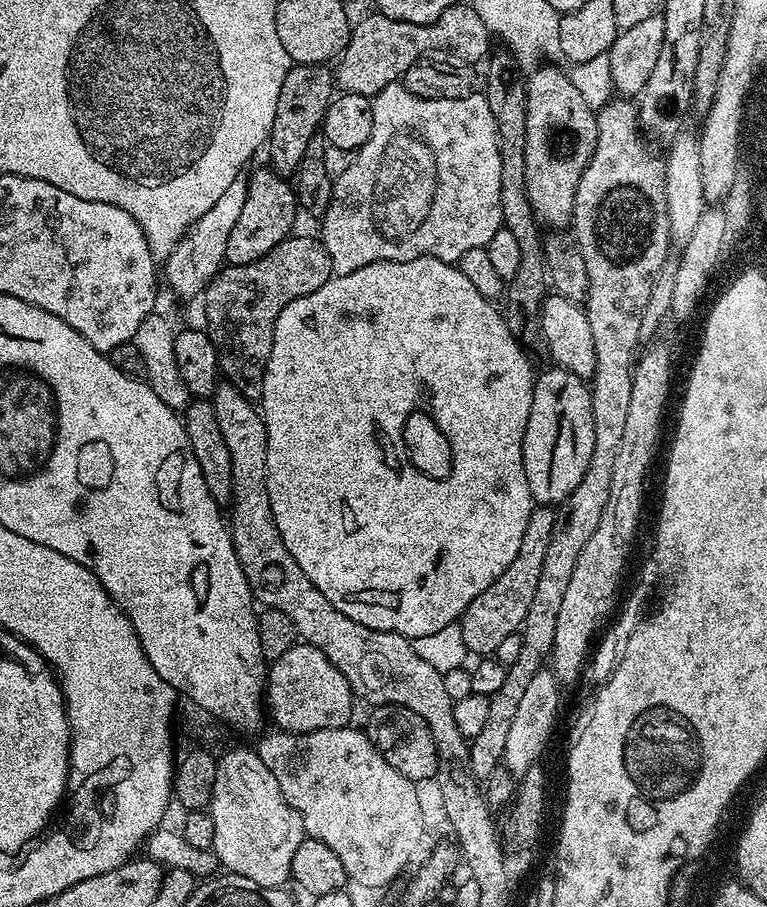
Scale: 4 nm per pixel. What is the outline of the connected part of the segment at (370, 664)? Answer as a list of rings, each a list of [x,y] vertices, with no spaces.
[[[231,382],[216,385],[216,393],[210,397],[218,426],[222,426],[222,438],[230,449],[232,463],[232,498],[230,505],[230,531],[232,545],[238,554],[238,562],[244,567],[246,582],[253,597],[264,608],[282,610],[282,614],[294,622],[296,635],[303,643],[314,646],[342,670],[350,682],[353,693],[358,694],[368,706],[397,704],[406,710],[414,710],[422,722],[426,722],[430,738],[436,747],[436,775],[434,785],[440,791],[444,803],[444,816],[452,832],[460,836],[464,828],[492,828],[496,824],[493,813],[485,800],[478,777],[470,766],[469,737],[458,730],[454,723],[454,703],[446,694],[444,673],[434,670],[423,658],[414,654],[414,646],[407,636],[393,632],[370,630],[346,618],[342,610],[334,610],[326,602],[326,594],[302,574],[302,566],[294,562],[270,510],[270,494],[266,490],[266,426],[257,405],[247,400]]]

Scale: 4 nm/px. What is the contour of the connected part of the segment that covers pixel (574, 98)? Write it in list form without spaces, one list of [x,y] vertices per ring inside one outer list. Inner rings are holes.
[[[540,66],[527,77],[526,194],[537,221],[548,230],[564,230],[572,223],[578,182],[598,142],[596,112],[560,66]]]

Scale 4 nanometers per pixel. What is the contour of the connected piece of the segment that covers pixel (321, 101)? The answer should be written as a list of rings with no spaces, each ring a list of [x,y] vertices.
[[[297,64],[286,74],[282,82],[282,90],[278,94],[278,110],[274,114],[274,126],[268,135],[266,153],[272,161],[270,167],[273,172],[281,174],[295,173],[302,162],[302,154],[306,154],[306,146],[310,146],[310,138],[314,138],[321,131],[324,115],[329,104],[334,99],[334,72],[331,67],[323,64]]]

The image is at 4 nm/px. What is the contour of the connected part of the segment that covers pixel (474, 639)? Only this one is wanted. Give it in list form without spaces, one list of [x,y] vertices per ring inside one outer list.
[[[552,506],[533,507],[530,522],[526,522],[526,534],[522,534],[522,546],[514,562],[510,562],[500,577],[470,606],[466,606],[458,623],[462,630],[462,639],[466,641],[469,653],[476,658],[491,657],[498,645],[506,638],[517,635],[524,624],[526,613],[530,611],[530,602],[538,591],[538,578],[542,574],[542,561],[546,559],[546,550],[550,543],[550,530],[554,530],[556,508]]]

